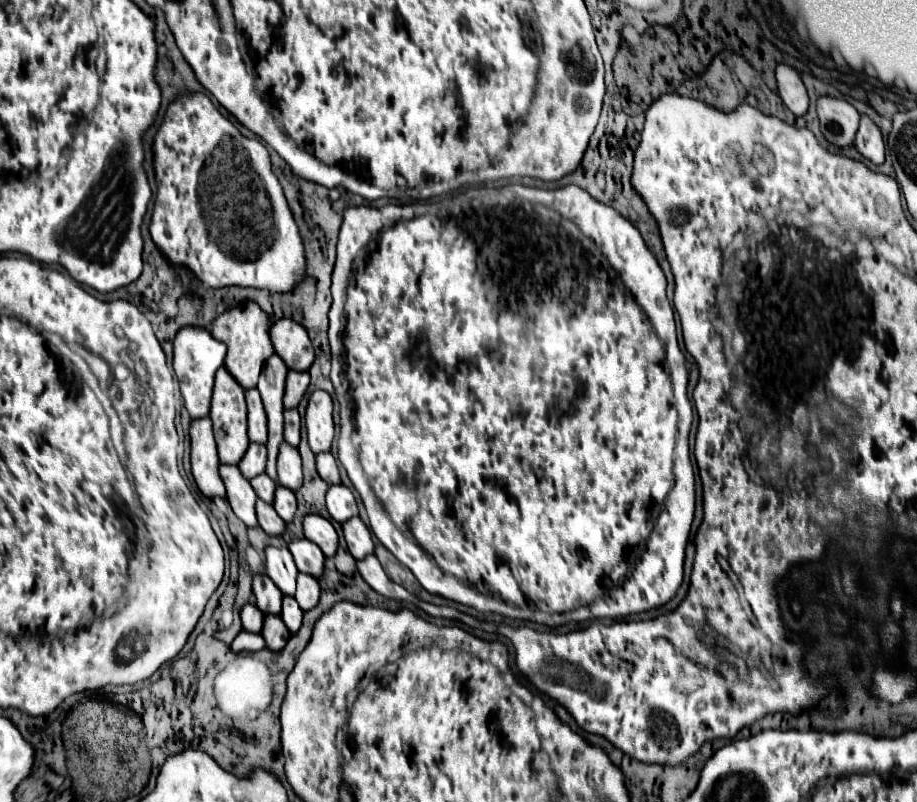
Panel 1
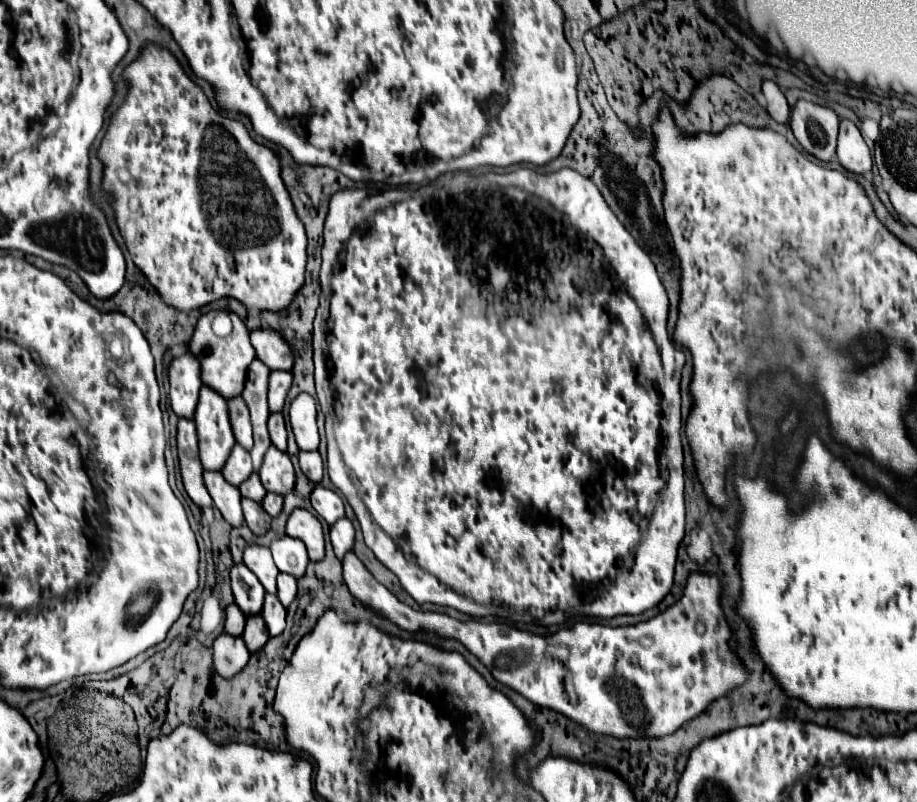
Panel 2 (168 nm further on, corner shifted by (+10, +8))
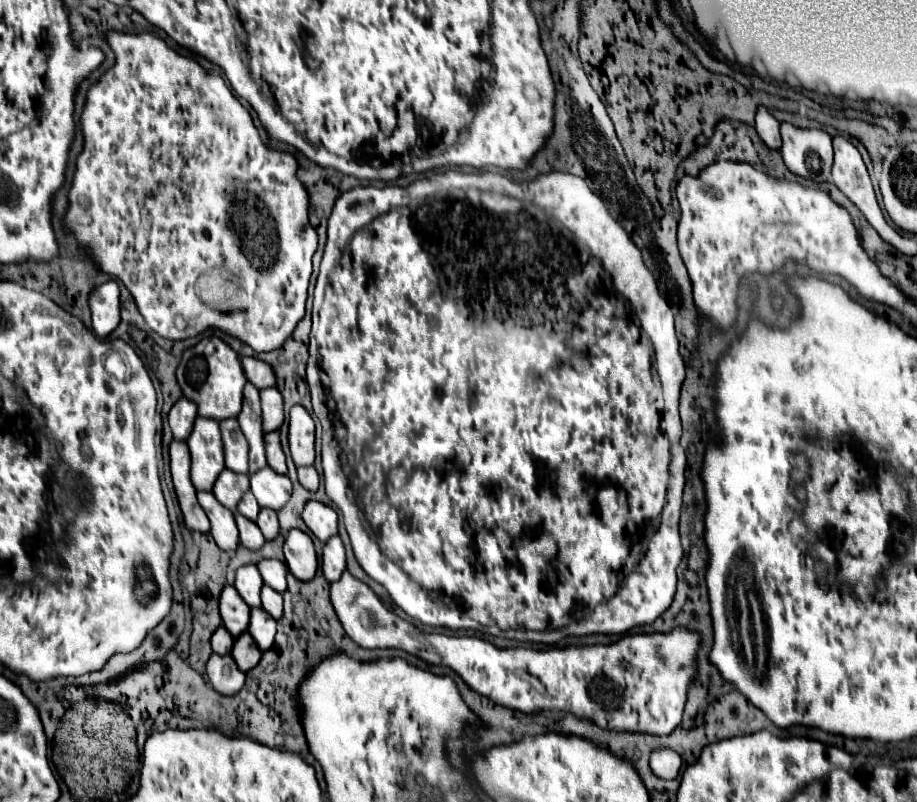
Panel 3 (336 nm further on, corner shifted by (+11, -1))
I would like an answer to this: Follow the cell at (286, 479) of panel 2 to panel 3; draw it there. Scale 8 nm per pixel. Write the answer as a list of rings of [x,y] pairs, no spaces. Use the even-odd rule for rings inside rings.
[[[270,467],[250,475],[250,491],[254,493],[260,507],[282,509],[292,495],[292,481],[288,475],[280,475]]]

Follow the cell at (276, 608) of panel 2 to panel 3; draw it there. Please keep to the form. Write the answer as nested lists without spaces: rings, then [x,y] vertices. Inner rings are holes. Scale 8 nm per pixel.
[[[252,609],[252,617],[250,617],[250,627],[248,631],[252,633],[256,645],[266,651],[274,645],[274,637],[276,637],[276,619],[272,619],[264,609]]]

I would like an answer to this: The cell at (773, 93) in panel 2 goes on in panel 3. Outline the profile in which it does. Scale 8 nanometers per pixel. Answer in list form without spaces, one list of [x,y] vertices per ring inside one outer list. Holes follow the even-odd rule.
[[[764,105],[758,107],[758,115],[756,115],[756,131],[760,133],[762,141],[772,147],[772,149],[780,149],[782,145],[782,137],[780,137],[780,121],[772,115],[772,111]]]

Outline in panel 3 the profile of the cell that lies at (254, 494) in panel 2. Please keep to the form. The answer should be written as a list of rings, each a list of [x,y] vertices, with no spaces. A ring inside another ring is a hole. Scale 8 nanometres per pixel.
[[[248,491],[248,493],[244,493],[244,497],[240,499],[240,503],[238,503],[238,511],[244,515],[244,517],[248,517],[248,519],[252,519],[252,521],[256,521],[256,517],[258,517],[258,511],[260,511],[260,505],[256,503],[256,497]]]

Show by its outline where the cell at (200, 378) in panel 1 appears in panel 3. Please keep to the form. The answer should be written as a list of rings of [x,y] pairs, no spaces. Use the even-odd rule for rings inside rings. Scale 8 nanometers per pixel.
[[[180,395],[180,399],[172,405],[170,415],[168,415],[168,423],[170,423],[170,429],[174,433],[174,439],[178,439],[178,441],[188,439],[196,415],[198,415],[196,403],[190,401],[186,395]]]

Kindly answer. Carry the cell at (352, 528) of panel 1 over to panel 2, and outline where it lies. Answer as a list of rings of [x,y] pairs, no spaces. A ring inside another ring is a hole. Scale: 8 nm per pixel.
[[[341,518],[331,526],[331,544],[339,560],[343,560],[345,552],[353,548],[353,540],[355,540],[355,530],[347,518]]]

